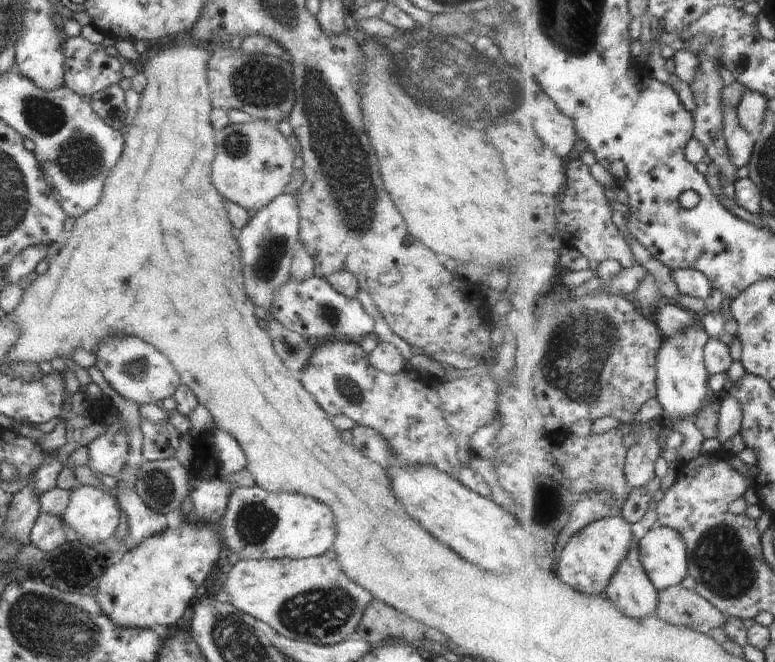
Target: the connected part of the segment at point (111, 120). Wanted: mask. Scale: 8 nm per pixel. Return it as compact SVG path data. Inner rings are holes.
M120 85L108 86L102 92L96 92L89 98L92 110L98 114L100 118L108 126L119 130L124 125L124 120L128 114L124 92Z

